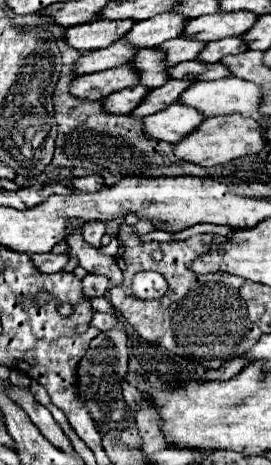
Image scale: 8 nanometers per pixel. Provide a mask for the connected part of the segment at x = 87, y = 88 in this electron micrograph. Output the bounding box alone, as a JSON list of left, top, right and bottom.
[71,63,139,99]

